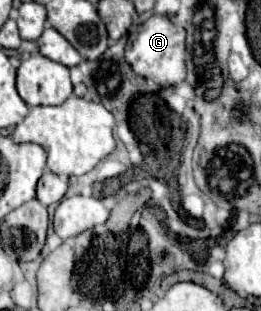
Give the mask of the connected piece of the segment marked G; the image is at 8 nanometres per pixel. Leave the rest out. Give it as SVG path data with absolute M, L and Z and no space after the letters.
M151 16L129 32L125 46L125 60L135 74L153 78L157 84L179 84L185 78L185 28L173 24L169 18Z

